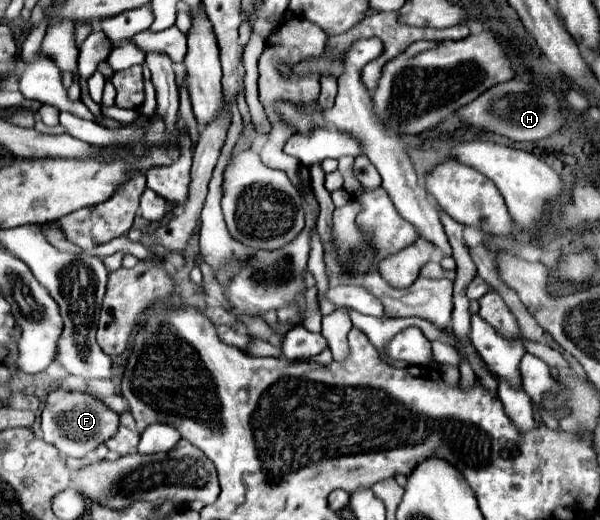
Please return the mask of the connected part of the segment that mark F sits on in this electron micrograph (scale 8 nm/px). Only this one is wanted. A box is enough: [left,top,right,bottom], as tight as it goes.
[41,391,119,457]

